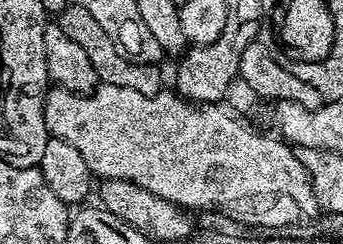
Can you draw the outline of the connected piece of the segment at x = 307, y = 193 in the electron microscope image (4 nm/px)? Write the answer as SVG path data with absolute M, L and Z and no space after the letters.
M100 85L90 94L51 88L43 99L47 132L50 137L73 144L73 148L81 152L92 175L103 180L120 178L132 182L153 192L153 196L169 200L191 212L219 211L253 226L261 222L259 202L265 201L268 194L271 198L288 198L300 210L300 215L315 216L320 213L313 184L298 153L282 137L270 138L267 134L258 134L242 126L238 122L240 119L222 105L196 104L188 102L178 93L170 93L150 95L133 92L133 88L105 85Z

